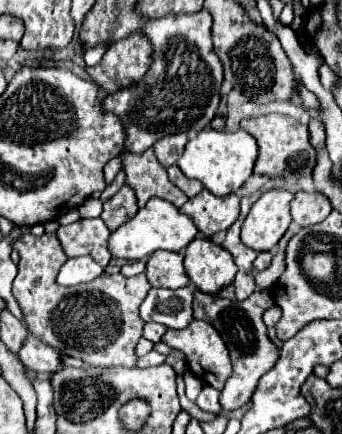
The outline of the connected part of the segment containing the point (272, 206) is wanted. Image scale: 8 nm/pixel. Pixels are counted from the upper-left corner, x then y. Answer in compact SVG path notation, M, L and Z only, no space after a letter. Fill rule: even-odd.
M285 189L263 193L241 227L241 241L253 251L271 251L291 223L291 199L293 195Z

